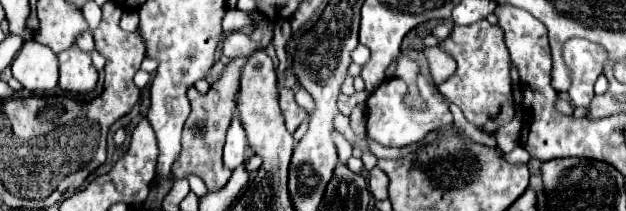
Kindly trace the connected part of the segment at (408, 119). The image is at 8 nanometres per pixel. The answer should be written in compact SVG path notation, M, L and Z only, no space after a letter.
M424 75L418 77L418 91L420 91L422 101L426 103L426 111L410 111L410 107L404 103L408 87L398 77L386 79L376 91L372 91L372 95L366 101L366 119L368 119L366 135L368 135L368 139L372 139L384 147L404 147L410 143L418 143L430 131L452 125L452 113L450 113L448 105L432 93Z

